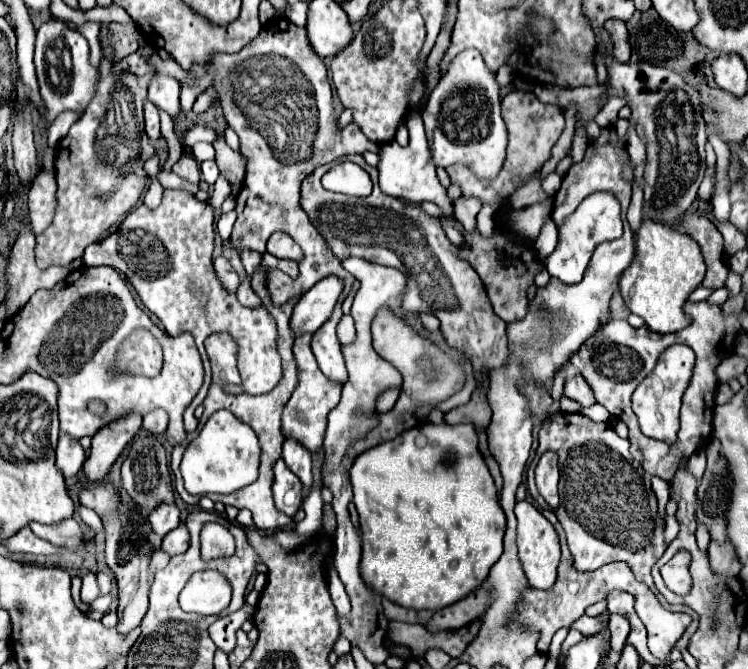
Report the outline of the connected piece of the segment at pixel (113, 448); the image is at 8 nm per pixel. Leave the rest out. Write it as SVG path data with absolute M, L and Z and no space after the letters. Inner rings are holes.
M129 414L105 428L101 428L93 436L91 452L89 458L83 464L83 472L89 482L101 482L115 460L121 456L125 446L133 440L133 436L141 428L141 416L139 414Z

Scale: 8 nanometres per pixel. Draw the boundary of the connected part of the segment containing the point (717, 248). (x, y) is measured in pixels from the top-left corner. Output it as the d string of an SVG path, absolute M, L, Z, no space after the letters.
M687 214L681 222L681 232L689 234L701 248L707 274L703 280L703 286L707 288L721 288L725 286L725 278L728 276L729 266L725 263L727 255L723 252L723 236L715 228L715 224L703 214Z

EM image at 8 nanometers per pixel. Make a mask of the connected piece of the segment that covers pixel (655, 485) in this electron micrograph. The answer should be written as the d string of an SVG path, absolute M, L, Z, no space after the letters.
M657 476L651 477L652 490L655 492L655 496L658 502L658 512L664 518L665 517L665 504L669 500L669 484Z

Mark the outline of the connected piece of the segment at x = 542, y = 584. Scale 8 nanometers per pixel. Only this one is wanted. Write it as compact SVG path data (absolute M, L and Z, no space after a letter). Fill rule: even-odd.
M527 500L517 502L515 514L519 520L517 526L517 546L519 546L519 560L523 564L523 570L527 574L527 580L531 588L539 590L549 590L555 584L557 578L557 566L561 558L561 546L559 546L559 536L553 528L553 524Z

